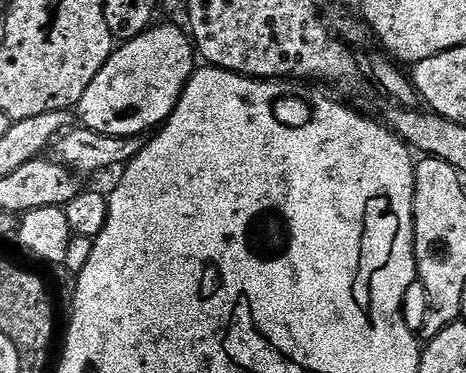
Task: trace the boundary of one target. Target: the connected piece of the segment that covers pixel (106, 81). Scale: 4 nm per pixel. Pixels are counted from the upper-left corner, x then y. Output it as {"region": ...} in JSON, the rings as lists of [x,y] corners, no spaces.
{"region":[[[159,24],[150,26],[134,40],[124,41],[120,46],[114,47],[103,70],[99,70],[95,78],[91,78],[91,86],[87,86],[87,91],[75,109],[76,115],[81,115],[80,123],[84,127],[108,136],[139,136],[148,133],[148,128],[156,129],[169,119],[195,71],[195,45],[184,27],[181,29],[173,24]]]}

